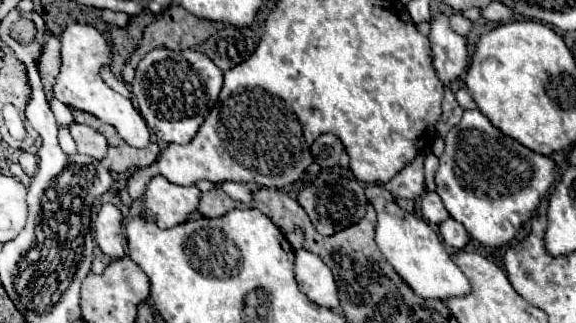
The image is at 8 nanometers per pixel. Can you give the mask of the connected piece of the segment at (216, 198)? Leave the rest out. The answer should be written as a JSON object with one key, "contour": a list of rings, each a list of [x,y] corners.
{"contour":[[[211,189],[207,193],[201,193],[197,213],[205,215],[205,217],[221,217],[221,215],[225,215],[227,211],[231,211],[235,207],[243,207],[243,203],[233,201],[221,189]]]}

